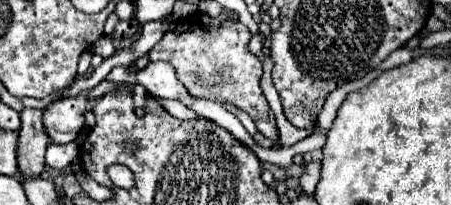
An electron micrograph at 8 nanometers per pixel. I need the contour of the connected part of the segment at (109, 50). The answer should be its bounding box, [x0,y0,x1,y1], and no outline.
[93,35,115,59]

